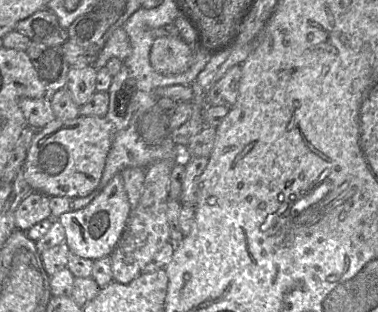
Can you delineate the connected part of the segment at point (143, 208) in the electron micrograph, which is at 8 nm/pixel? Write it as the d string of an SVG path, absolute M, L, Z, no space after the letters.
M171 158L157 160L145 169L145 180L138 204L131 208L125 228L109 255L113 281L128 284L140 274L156 253L171 241L171 228L167 218L167 201L170 192Z

